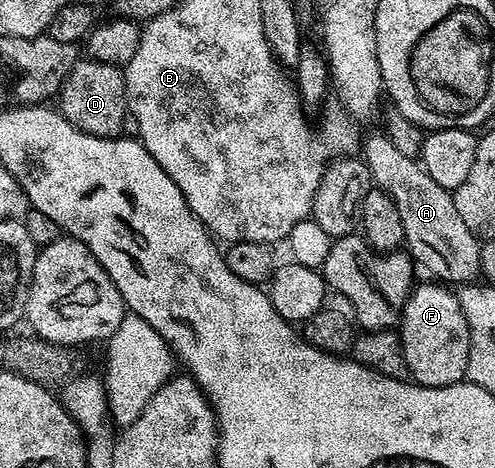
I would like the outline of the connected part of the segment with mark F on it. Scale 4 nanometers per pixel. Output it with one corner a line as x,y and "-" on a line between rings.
419,282
411,290
410,298
400,312
402,352
409,378
413,382
424,387
447,387
466,379
470,330
457,294
441,282
429,282

